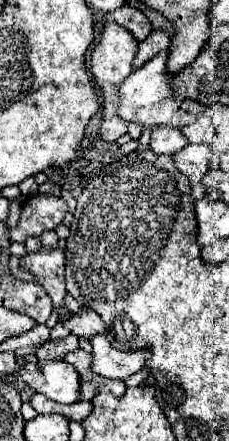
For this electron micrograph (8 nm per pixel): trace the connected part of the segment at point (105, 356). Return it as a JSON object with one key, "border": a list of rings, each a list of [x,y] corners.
{"border":[[[96,335],[92,339],[92,371],[106,379],[128,379],[132,373],[140,371],[150,355],[148,349],[118,351],[114,349],[106,335]]]}

